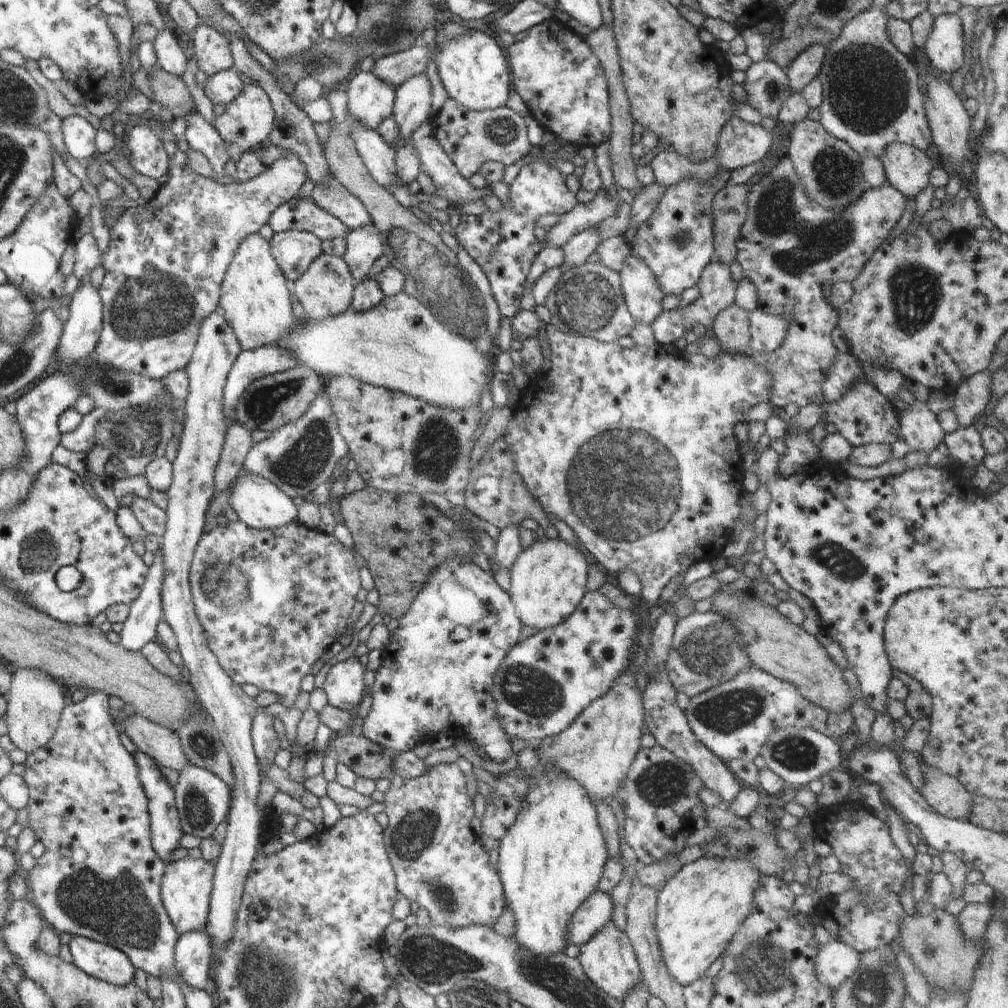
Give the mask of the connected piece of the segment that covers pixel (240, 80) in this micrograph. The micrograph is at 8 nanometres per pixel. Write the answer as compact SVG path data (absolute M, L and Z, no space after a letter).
M232 68L208 76L206 82L201 87L214 105L227 105L237 97L244 84L245 79L243 76L235 68Z

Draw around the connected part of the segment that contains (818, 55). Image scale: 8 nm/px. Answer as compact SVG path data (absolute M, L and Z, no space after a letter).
M828 45L808 47L794 59L794 62L791 62L790 66L787 66L785 73L789 80L791 94L801 93L803 88L818 76L827 48Z

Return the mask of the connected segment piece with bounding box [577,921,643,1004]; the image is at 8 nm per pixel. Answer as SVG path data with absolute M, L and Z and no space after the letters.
M608 921L596 931L588 942L581 944L577 959L585 975L599 988L600 992L608 993L620 1004L627 994L642 983L641 966L639 965L634 947L624 931L620 931L612 921Z

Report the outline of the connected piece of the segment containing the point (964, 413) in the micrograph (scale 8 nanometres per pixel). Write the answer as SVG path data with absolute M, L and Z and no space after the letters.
M988 369L977 372L956 388L955 407L960 427L970 427L978 414L986 409L992 390L992 375Z

